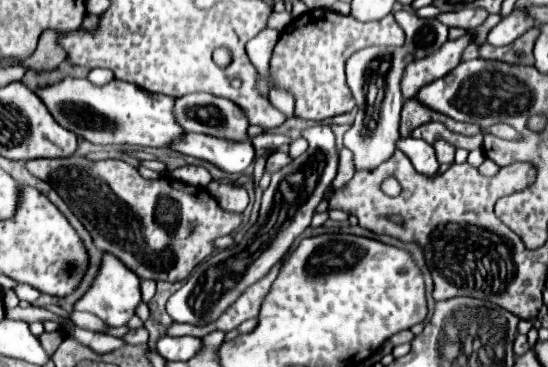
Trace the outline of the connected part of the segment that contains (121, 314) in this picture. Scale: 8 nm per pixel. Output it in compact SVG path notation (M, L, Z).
M106 254L104 262L102 262L102 270L96 278L96 282L92 284L92 288L74 304L74 310L82 310L82 312L90 312L98 318L102 318L108 326L126 326L128 320L136 314L138 304L142 302L142 294L140 294L140 278L126 268L124 264L120 264L120 260L116 260L116 256Z

